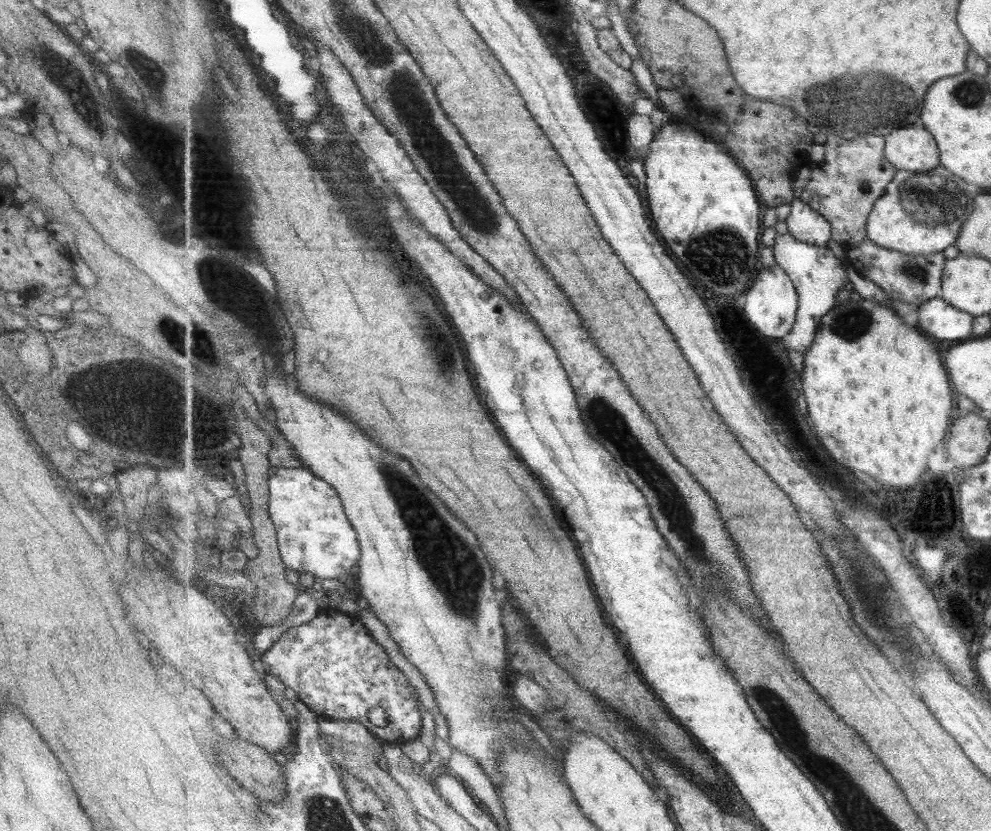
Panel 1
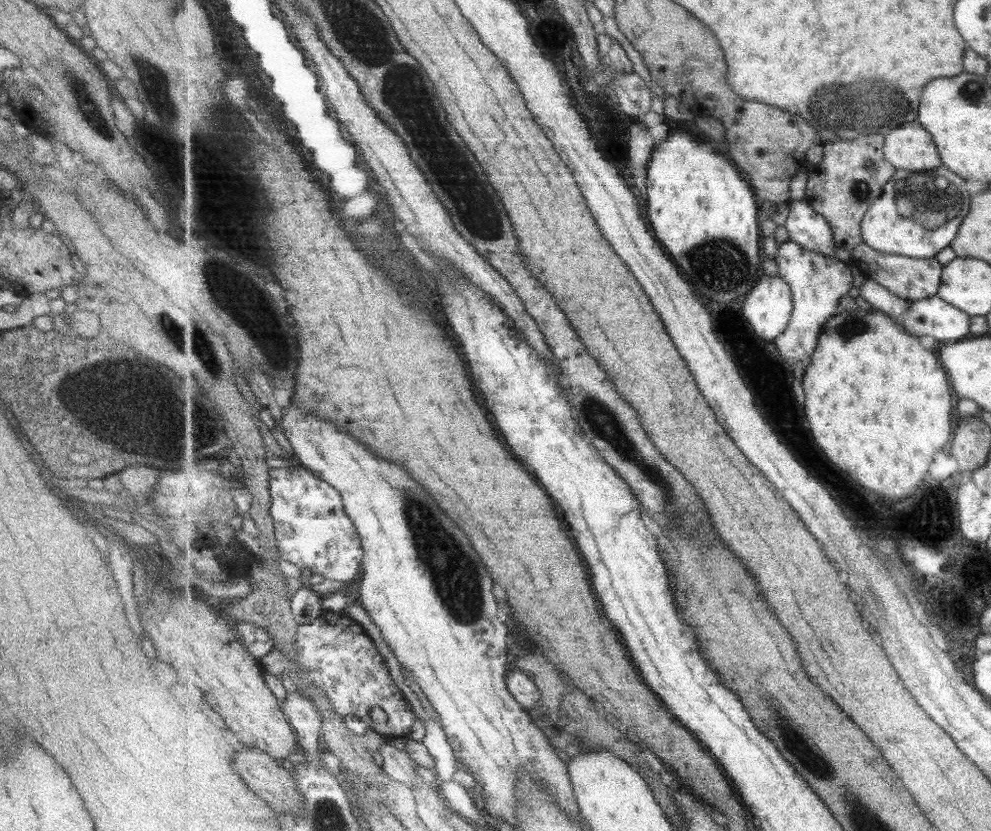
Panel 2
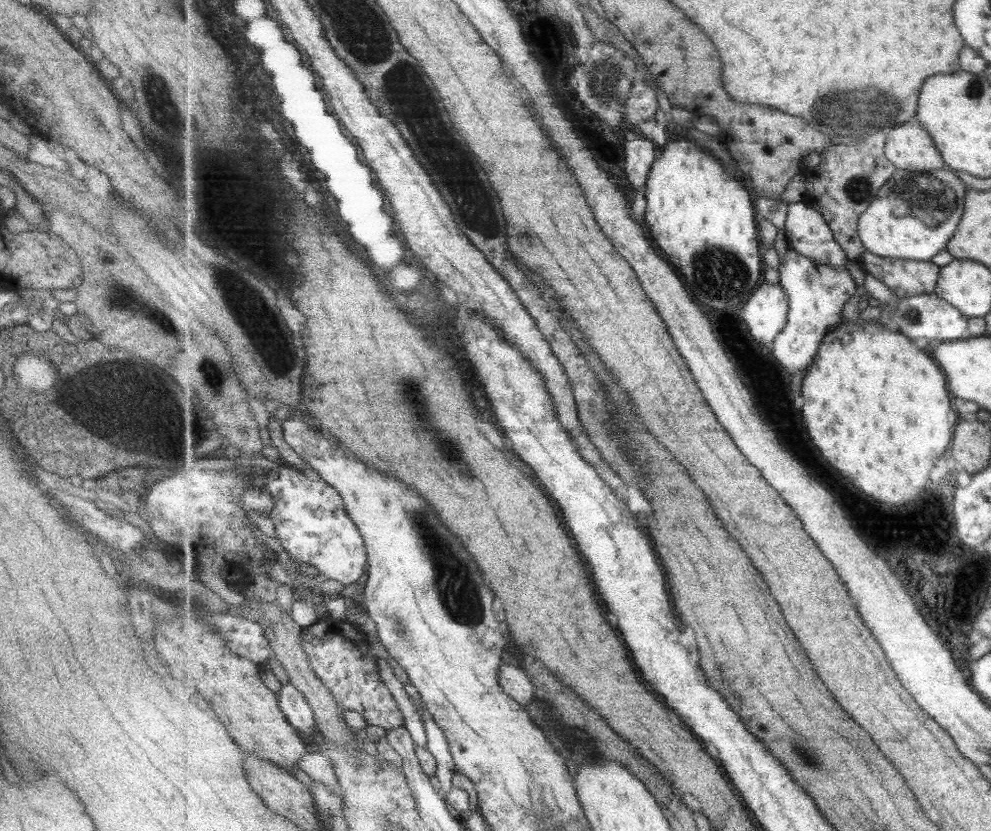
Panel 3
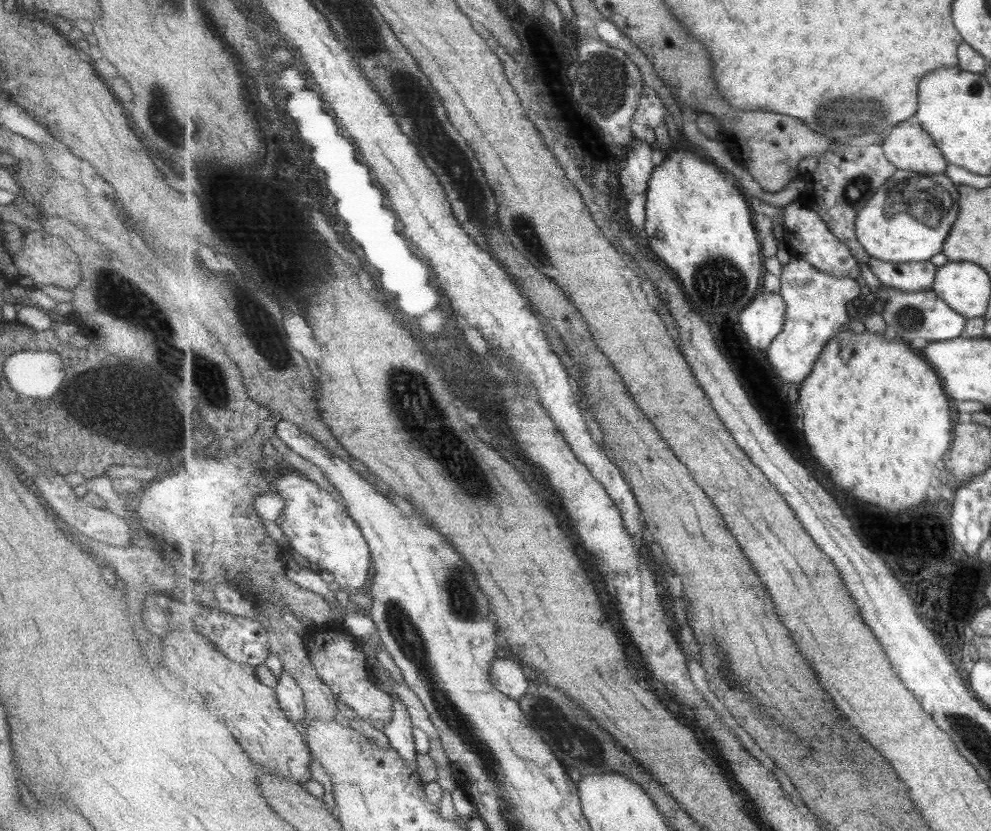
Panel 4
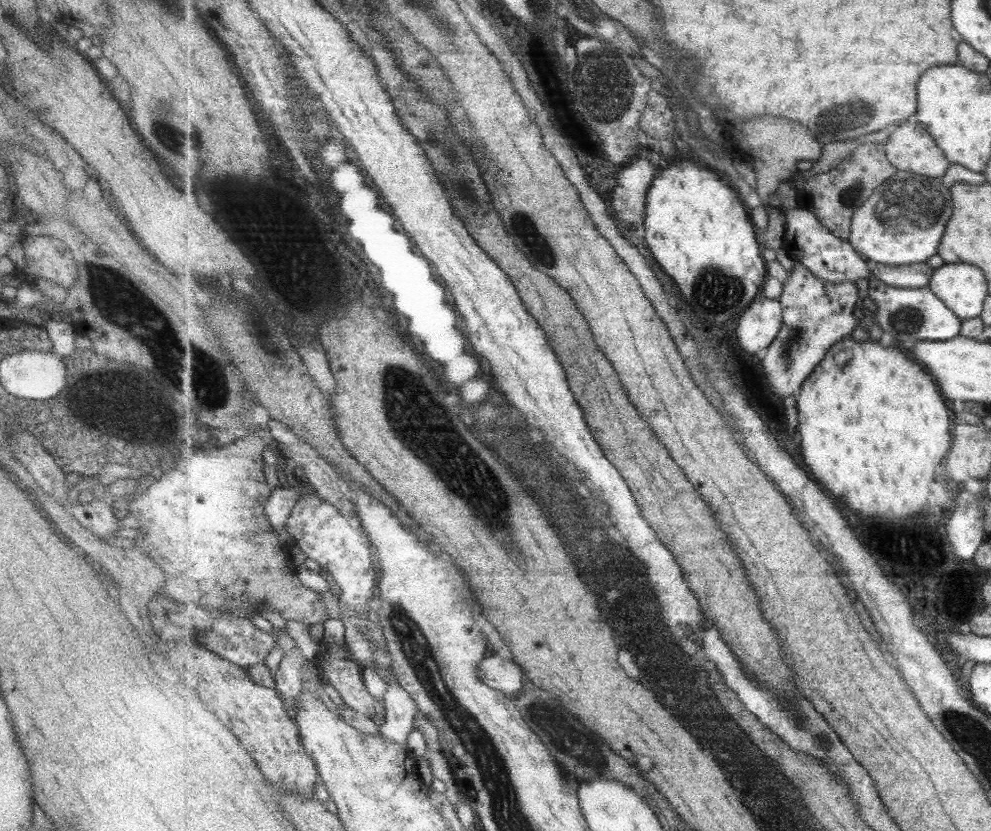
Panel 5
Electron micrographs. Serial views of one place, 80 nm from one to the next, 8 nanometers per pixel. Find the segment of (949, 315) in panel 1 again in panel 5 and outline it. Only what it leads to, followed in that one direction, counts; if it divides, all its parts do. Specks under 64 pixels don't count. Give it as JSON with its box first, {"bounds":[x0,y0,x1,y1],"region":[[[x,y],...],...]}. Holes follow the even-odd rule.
{"bounds":[868,276,963,351],"region":[[[874,276],[869,284],[868,298],[877,306],[873,322],[895,338],[897,349],[910,351],[915,340],[948,341],[960,335],[963,320],[931,288],[894,288]]]}

